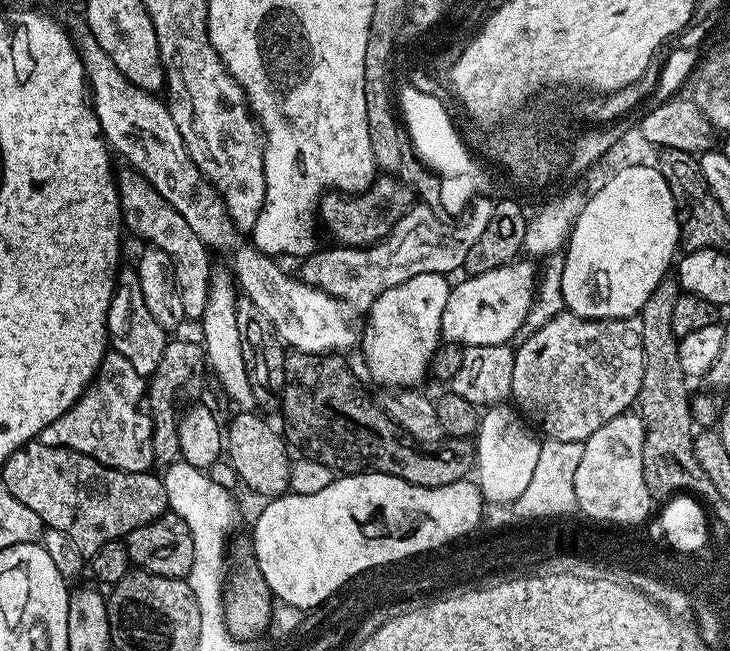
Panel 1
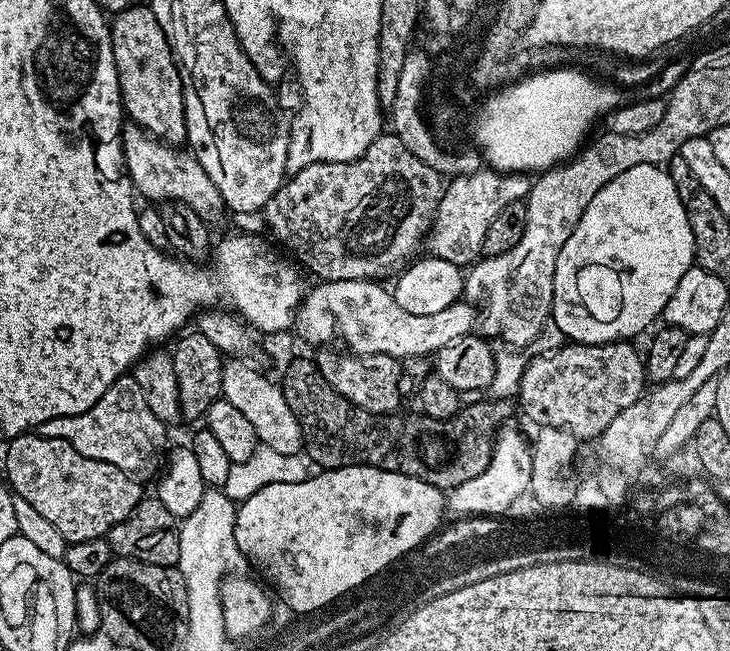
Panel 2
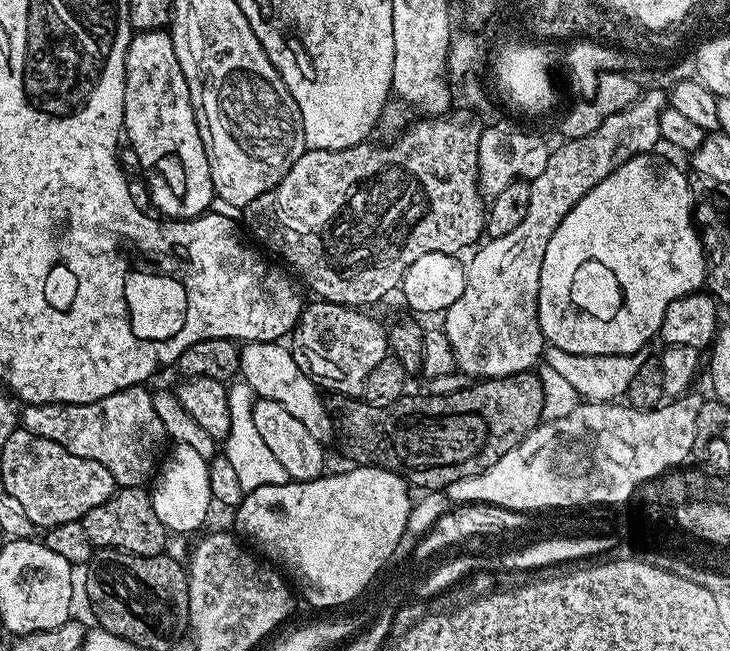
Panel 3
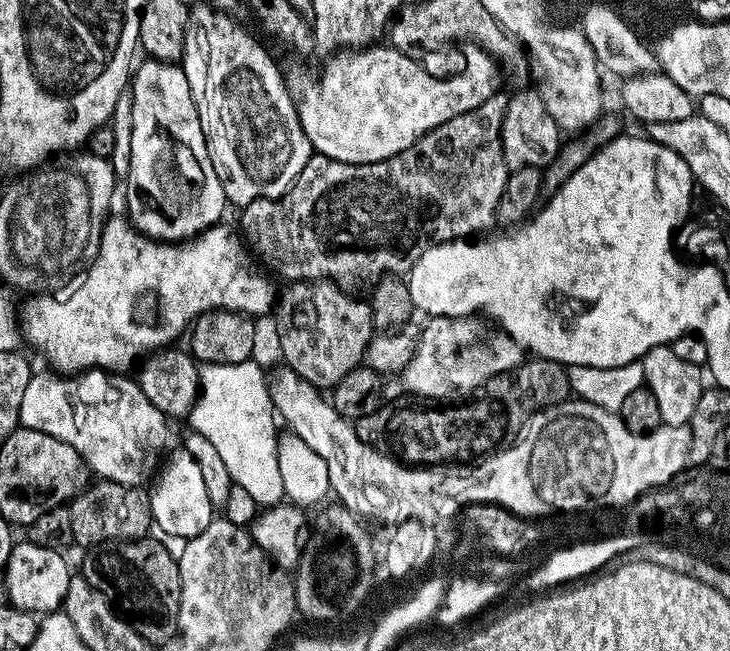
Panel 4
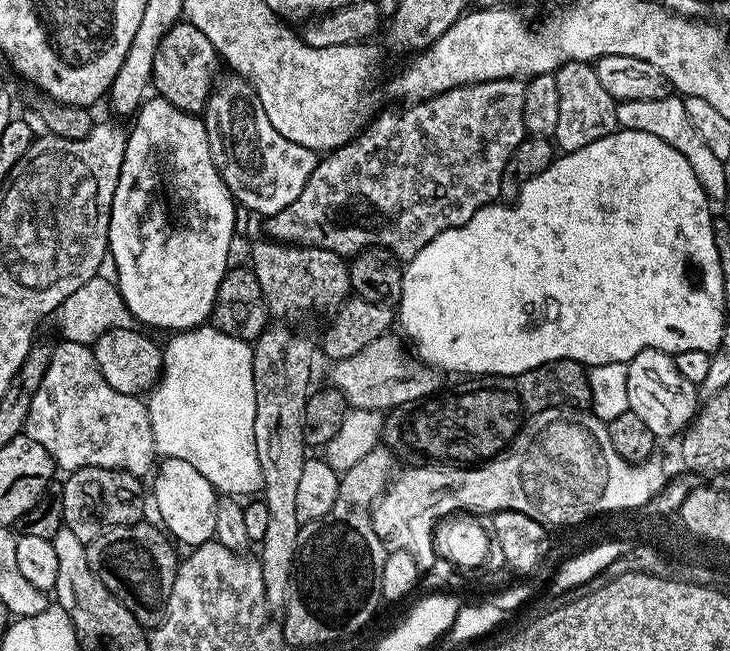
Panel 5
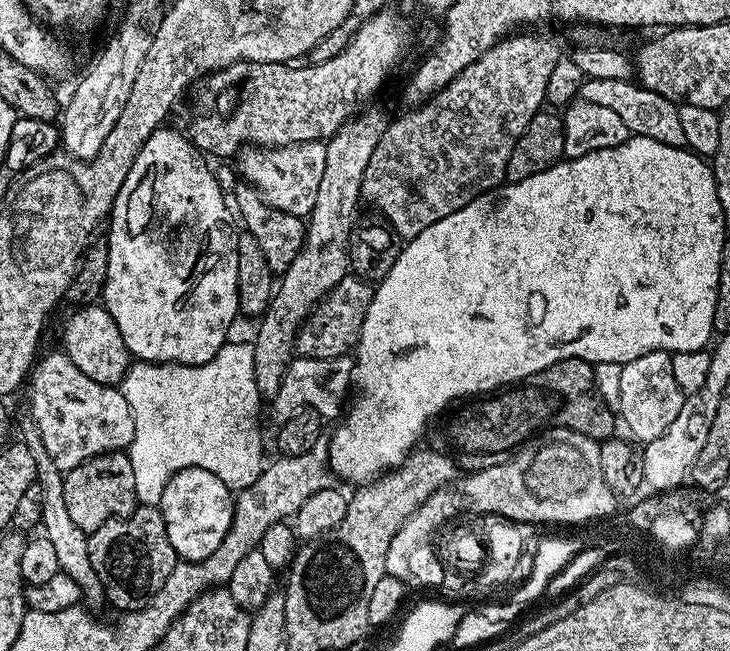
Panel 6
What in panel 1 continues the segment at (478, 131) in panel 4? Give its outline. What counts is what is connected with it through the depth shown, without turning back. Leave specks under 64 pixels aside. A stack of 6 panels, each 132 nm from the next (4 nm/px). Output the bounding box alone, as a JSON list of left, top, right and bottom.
[318,174,413,248]

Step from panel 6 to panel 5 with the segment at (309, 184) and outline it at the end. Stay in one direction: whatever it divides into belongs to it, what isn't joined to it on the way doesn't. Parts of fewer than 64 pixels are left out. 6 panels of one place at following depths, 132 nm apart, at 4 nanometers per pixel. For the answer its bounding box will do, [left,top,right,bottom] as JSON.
[202,74,317,214]

